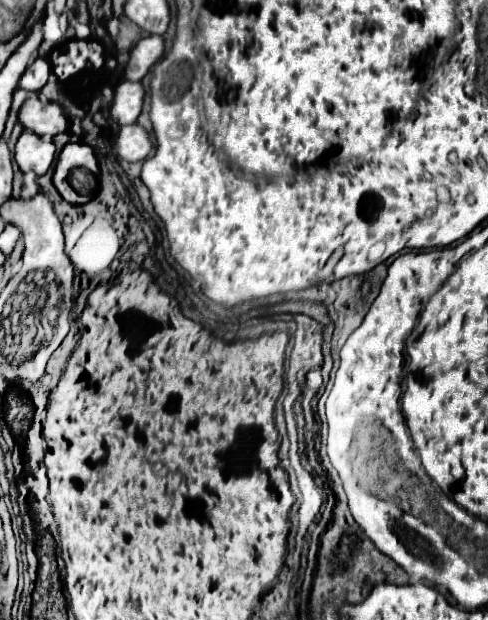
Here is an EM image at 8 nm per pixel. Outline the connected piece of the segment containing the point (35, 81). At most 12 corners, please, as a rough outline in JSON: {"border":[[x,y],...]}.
{"border":[[43,58],[25,70],[17,88],[39,92],[51,74]]}

